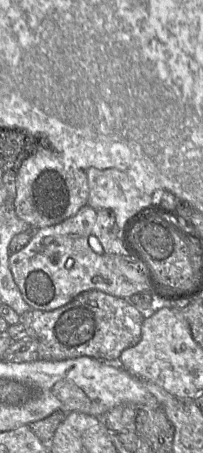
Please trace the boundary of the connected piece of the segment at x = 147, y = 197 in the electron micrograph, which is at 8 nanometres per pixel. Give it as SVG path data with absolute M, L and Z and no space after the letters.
M90 168L85 170L89 186L89 195L87 205L94 210L109 209L115 215L115 225L125 231L127 223L140 211L150 208L159 208L159 195L158 192L151 194L139 191L134 180L126 173L118 169L104 169L99 170Z

